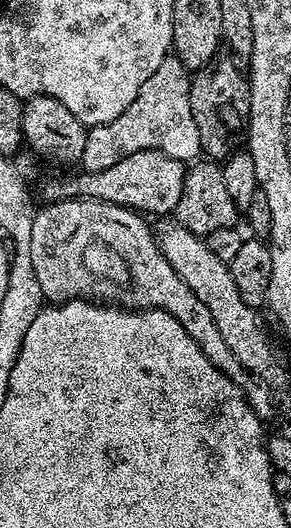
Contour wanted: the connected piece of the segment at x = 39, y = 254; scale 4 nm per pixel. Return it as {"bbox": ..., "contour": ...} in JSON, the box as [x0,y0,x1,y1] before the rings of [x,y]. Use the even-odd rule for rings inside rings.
{"bbox":[30,200,274,422],"contour":[[[61,200],[55,204],[46,204],[39,207],[34,213],[34,221],[32,222],[32,242],[30,243],[30,249],[32,250],[32,270],[36,270],[36,279],[40,282],[40,290],[43,297],[51,305],[57,306],[59,304],[65,304],[67,300],[88,300],[91,302],[101,302],[106,306],[121,306],[126,310],[145,310],[147,308],[159,308],[164,310],[168,314],[172,314],[172,318],[176,318],[176,322],[180,322],[180,326],[184,326],[184,330],[188,330],[188,334],[198,343],[200,350],[204,350],[204,354],[218,367],[224,375],[228,378],[232,378],[237,384],[242,387],[243,392],[246,394],[246,400],[252,406],[252,410],[257,416],[264,422],[269,421],[269,416],[274,412],[274,404],[270,401],[272,392],[265,384],[261,384],[258,380],[252,378],[250,372],[243,368],[240,361],[237,360],[232,354],[232,350],[228,348],[224,338],[220,336],[220,331],[216,328],[216,322],[213,321],[212,314],[209,313],[208,306],[204,306],[200,302],[200,298],[193,293],[192,290],[183,282],[177,274],[176,270],[172,268],[172,263],[168,262],[168,258],[164,256],[161,250],[161,246],[157,242],[155,236],[155,229],[143,219],[137,212],[133,212],[130,208],[121,208],[115,204],[109,204],[103,200]]]}

